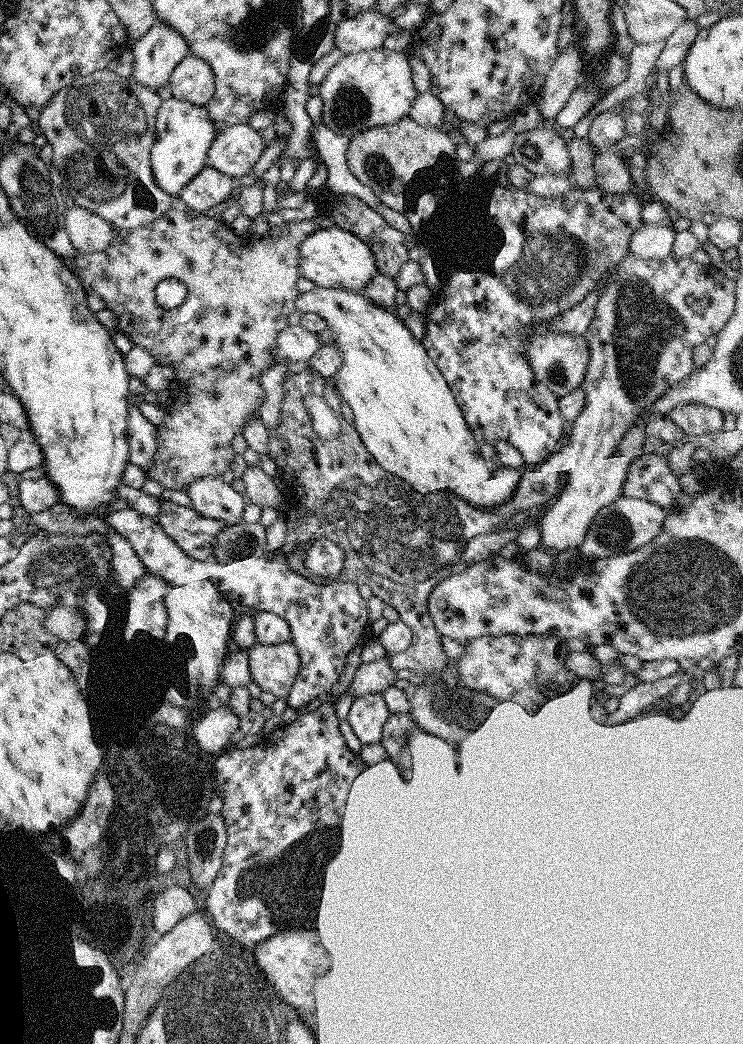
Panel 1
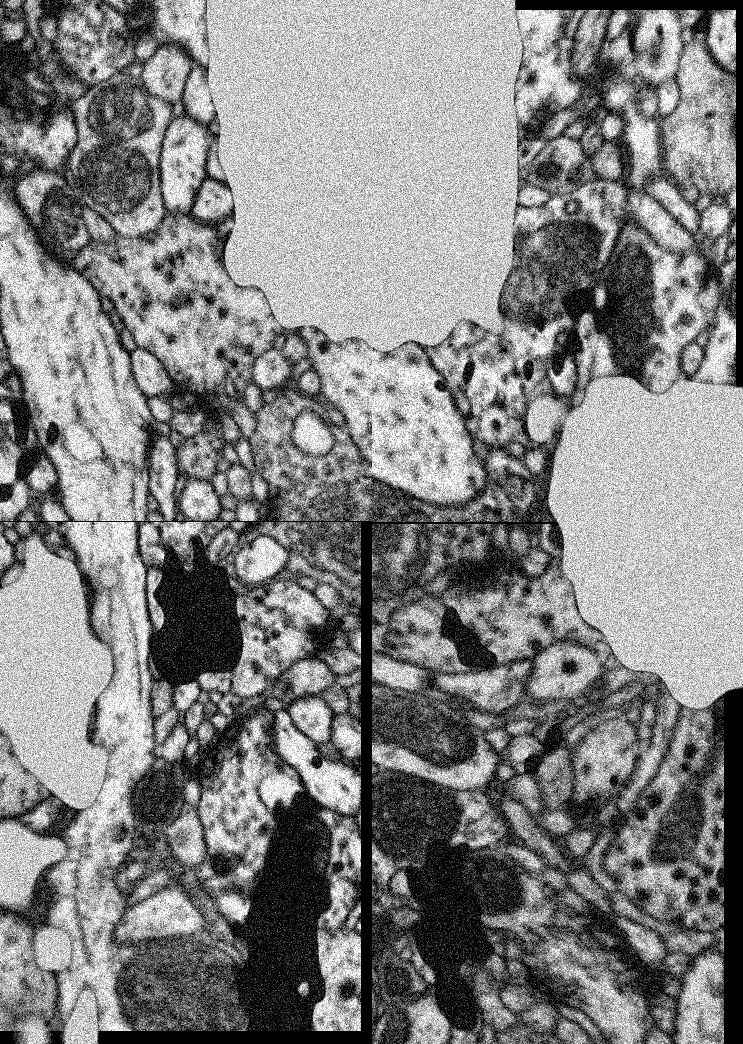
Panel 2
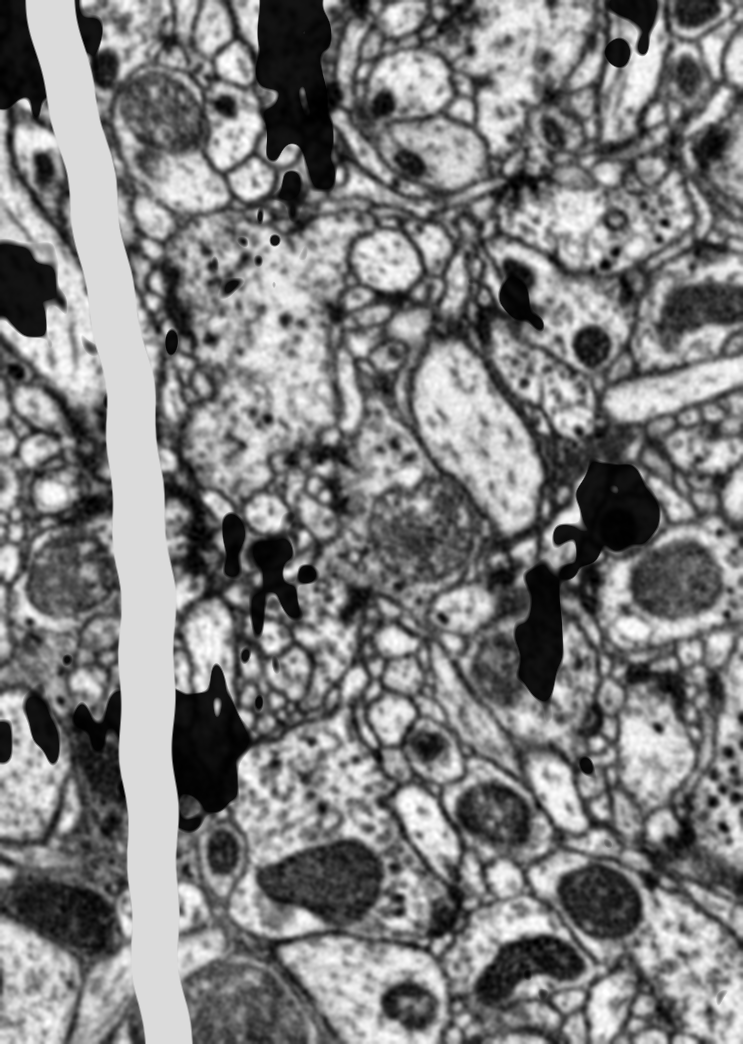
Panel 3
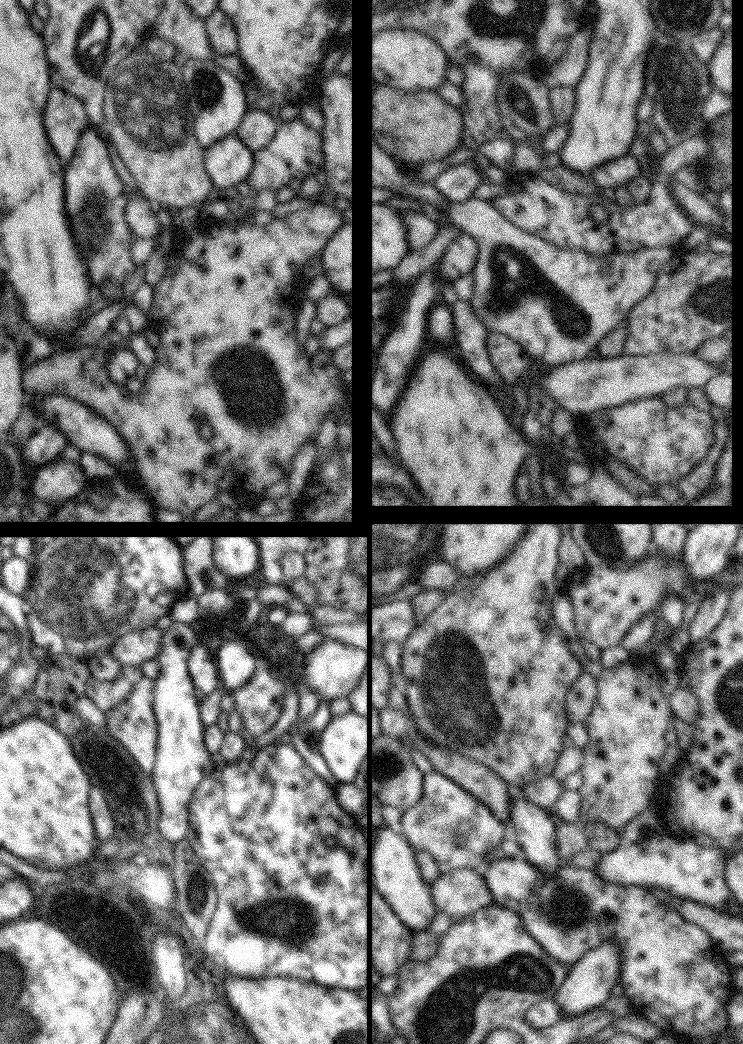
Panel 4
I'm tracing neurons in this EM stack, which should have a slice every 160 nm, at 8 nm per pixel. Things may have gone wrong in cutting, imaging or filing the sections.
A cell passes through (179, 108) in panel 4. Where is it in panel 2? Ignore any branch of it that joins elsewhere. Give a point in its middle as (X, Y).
(121, 134)

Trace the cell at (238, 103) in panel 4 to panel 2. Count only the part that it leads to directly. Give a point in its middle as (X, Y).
(183, 160)

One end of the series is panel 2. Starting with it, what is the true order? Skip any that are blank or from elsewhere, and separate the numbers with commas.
2, 1, 3, 4

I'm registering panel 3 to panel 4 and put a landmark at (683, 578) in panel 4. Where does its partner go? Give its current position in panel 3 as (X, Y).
(712, 585)

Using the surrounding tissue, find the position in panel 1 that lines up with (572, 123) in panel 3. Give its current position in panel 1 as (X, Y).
(535, 133)

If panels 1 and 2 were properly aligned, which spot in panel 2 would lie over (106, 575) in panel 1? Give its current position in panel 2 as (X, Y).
(132, 597)

